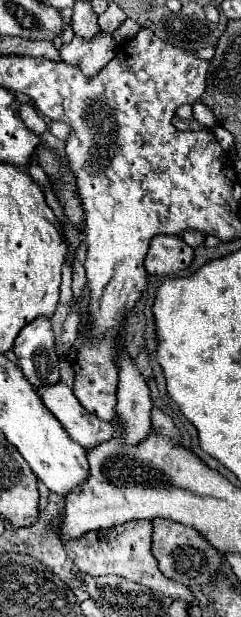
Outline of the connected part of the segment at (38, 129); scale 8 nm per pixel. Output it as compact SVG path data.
M21 104L19 112L21 112L21 118L23 118L23 122L27 124L29 130L33 130L33 132L39 134L39 136L45 132L47 124L45 124L45 120L37 114L37 110L35 110L31 104Z

